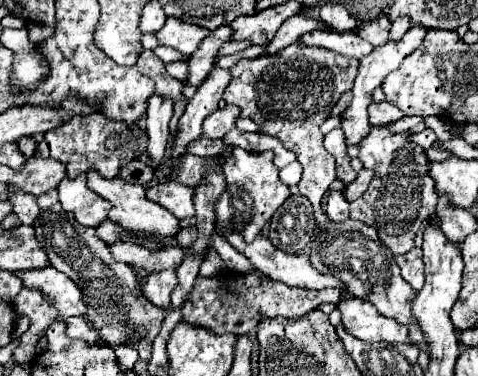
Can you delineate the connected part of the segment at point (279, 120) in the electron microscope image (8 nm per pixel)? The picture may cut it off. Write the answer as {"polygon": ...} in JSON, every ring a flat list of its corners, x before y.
{"polygon":[[293,43,279,53,261,55,255,59,241,59,231,67,231,81,223,93,225,103,237,105,241,117,251,117,263,133,277,137,285,149,297,155,303,167,298,183,300,194,313,205,317,225,327,227,327,215,321,211,323,195,335,181,335,161,323,146,321,123,329,117,341,93,353,87,359,61,339,55,331,49,309,47]]}

